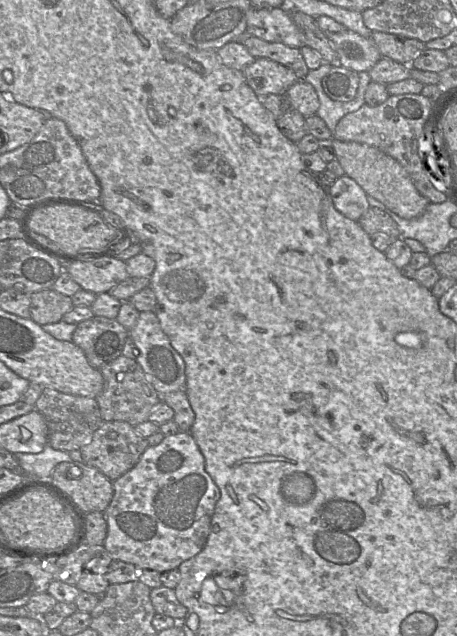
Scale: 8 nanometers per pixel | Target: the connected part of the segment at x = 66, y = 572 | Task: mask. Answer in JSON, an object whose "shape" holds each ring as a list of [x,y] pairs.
{"shape":[[[84,543],[74,552],[59,558],[54,564],[54,579],[76,585],[86,564],[101,550],[104,546]]]}

